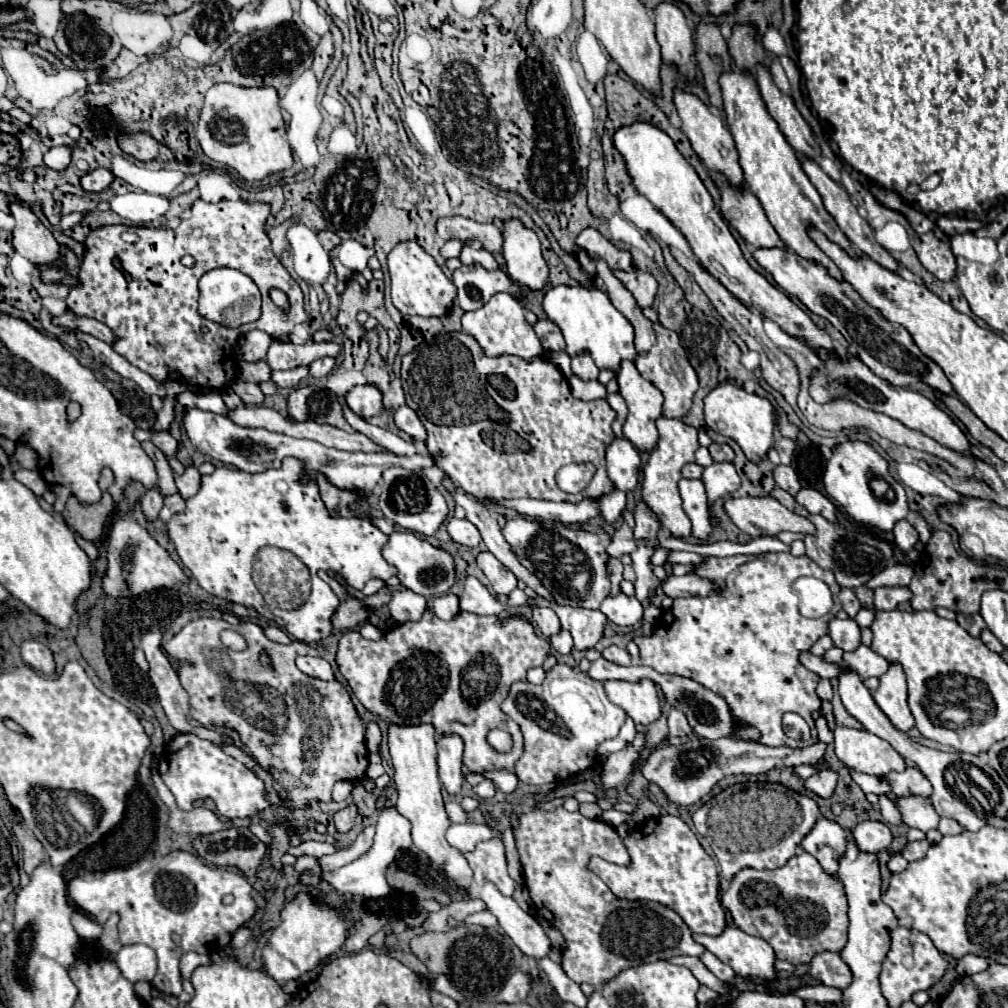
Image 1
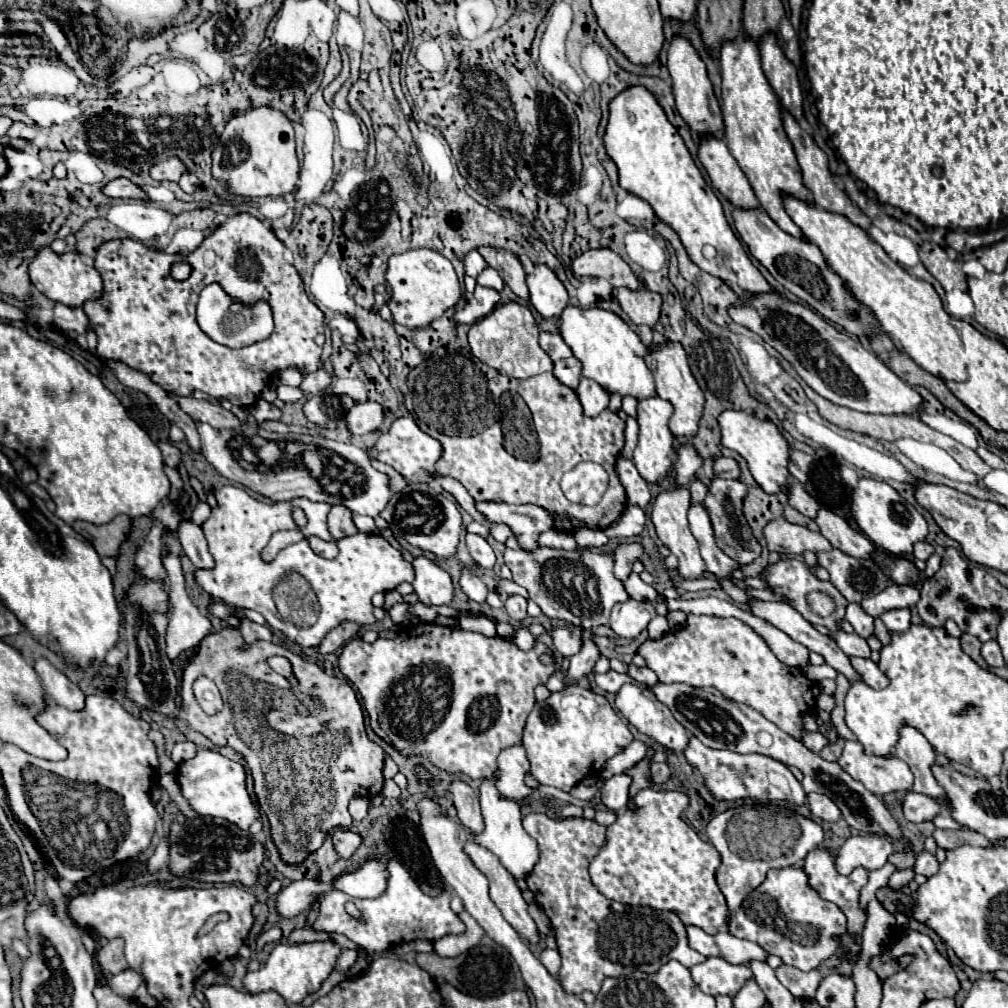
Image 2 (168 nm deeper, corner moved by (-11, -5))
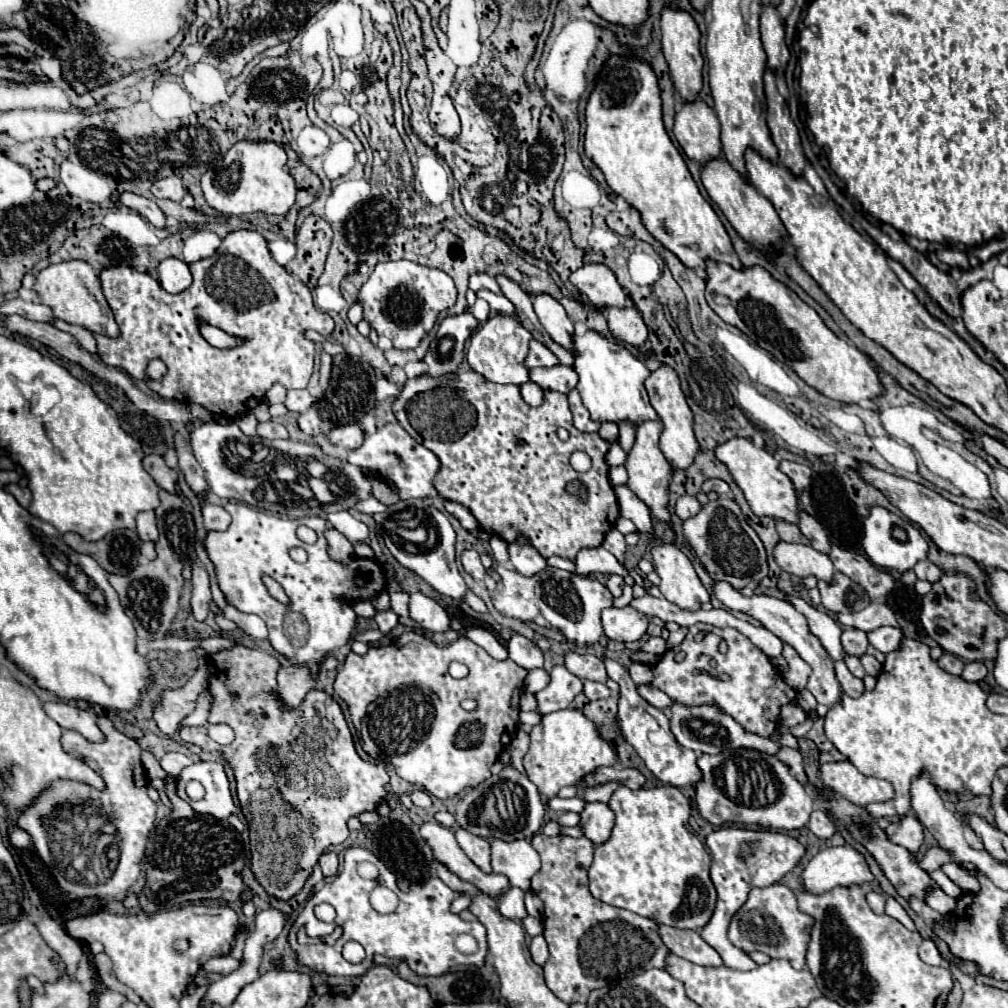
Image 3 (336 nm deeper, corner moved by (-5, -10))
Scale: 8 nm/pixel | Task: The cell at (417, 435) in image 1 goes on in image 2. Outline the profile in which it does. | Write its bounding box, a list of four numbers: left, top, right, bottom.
[367,416,443,482]

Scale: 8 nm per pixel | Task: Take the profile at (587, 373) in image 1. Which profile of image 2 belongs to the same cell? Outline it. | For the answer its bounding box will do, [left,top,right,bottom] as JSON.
[577,378,609,416]

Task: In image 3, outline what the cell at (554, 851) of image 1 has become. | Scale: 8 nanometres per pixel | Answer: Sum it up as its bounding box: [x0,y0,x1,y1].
[531,833,669,1003]

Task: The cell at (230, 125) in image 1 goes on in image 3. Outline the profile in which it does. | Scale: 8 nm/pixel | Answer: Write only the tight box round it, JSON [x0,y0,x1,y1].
[201,141,297,215]

